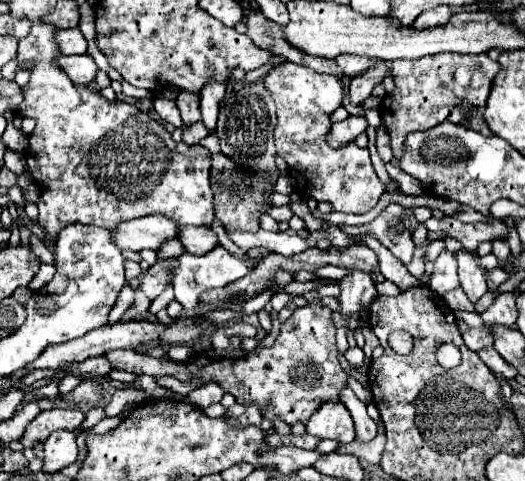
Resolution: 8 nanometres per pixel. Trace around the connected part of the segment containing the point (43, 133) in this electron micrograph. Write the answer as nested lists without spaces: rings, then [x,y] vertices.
[[[32,20],[32,28],[30,34],[26,38],[20,40],[18,44],[18,64],[26,64],[32,62],[32,70],[30,70],[30,82],[24,88],[24,102],[16,108],[16,112],[20,112],[20,116],[32,116],[36,118],[36,128],[30,134],[30,154],[26,156],[26,172],[30,174],[30,178],[38,184],[40,188],[40,200],[38,200],[38,208],[40,208],[40,216],[38,216],[38,224],[44,228],[44,232],[56,240],[60,230],[70,226],[70,224],[90,224],[90,226],[98,226],[98,228],[108,228],[114,230],[114,226],[120,226],[126,220],[142,217],[142,213],[164,214],[172,220],[176,220],[178,224],[192,224],[192,226],[208,226],[214,218],[214,208],[212,208],[212,190],[210,190],[210,152],[200,146],[188,146],[188,144],[178,144],[172,140],[172,134],[156,120],[152,120],[148,114],[140,112],[136,106],[128,104],[128,102],[108,102],[100,92],[92,92],[88,86],[74,86],[74,82],[70,82],[70,78],[66,78],[66,72],[58,66],[56,58],[60,56],[58,44],[54,42],[54,32],[56,28],[52,24],[46,24],[42,20]]]

